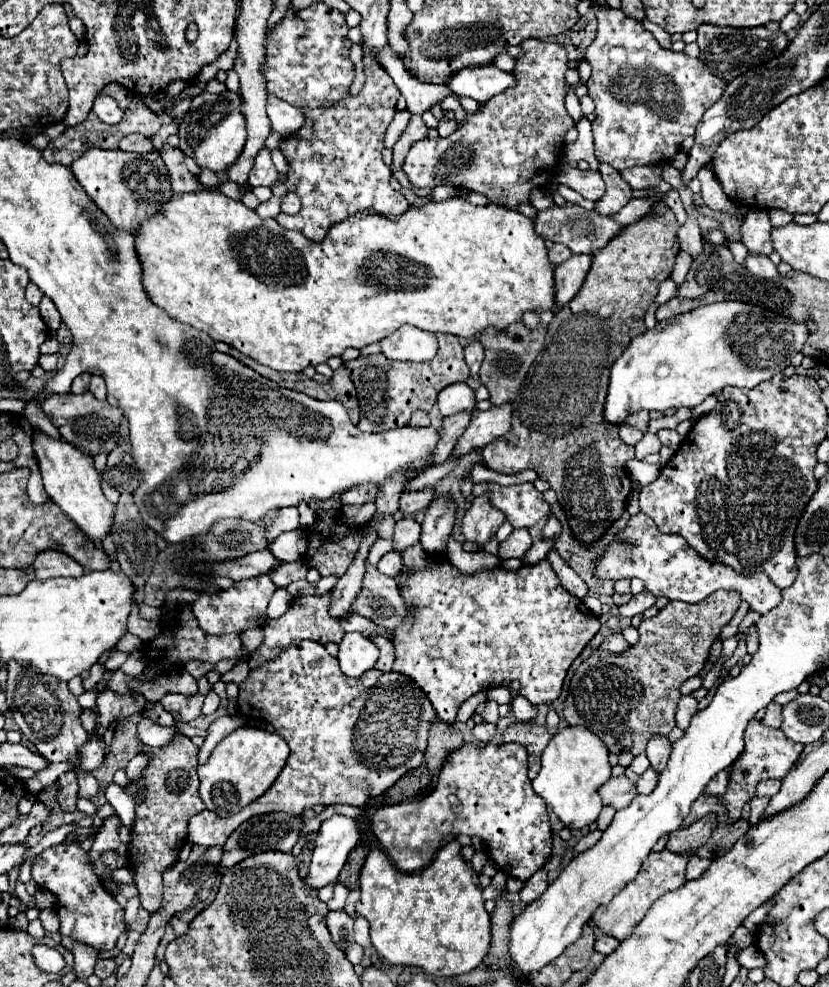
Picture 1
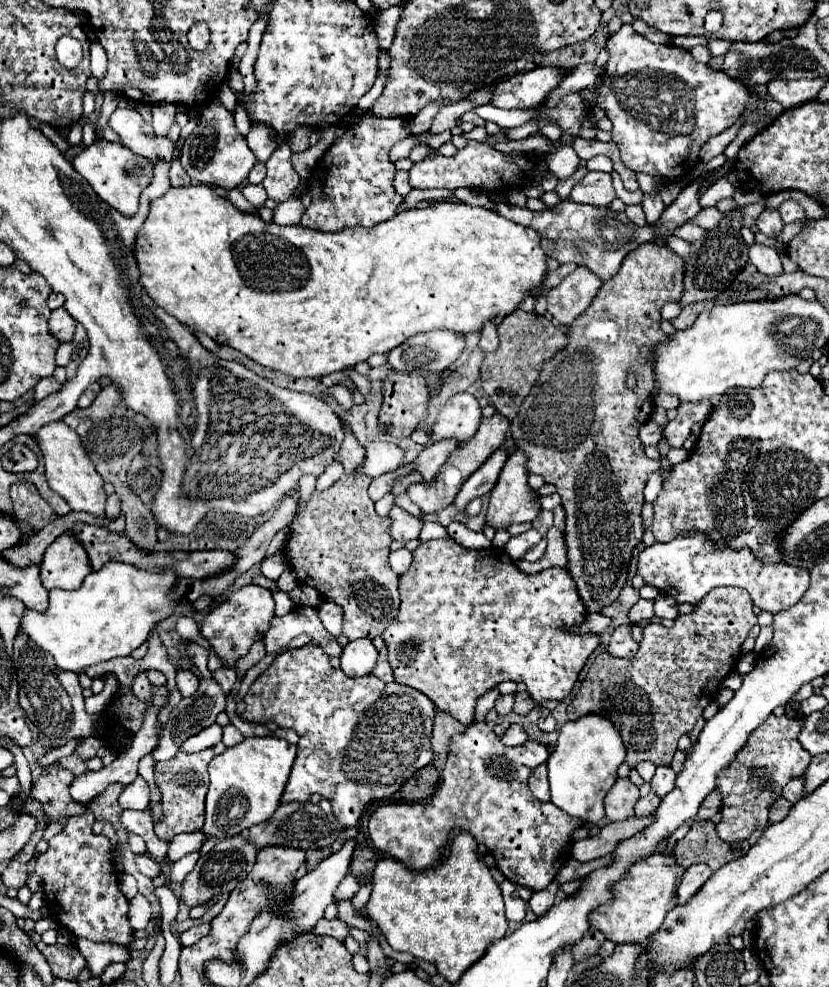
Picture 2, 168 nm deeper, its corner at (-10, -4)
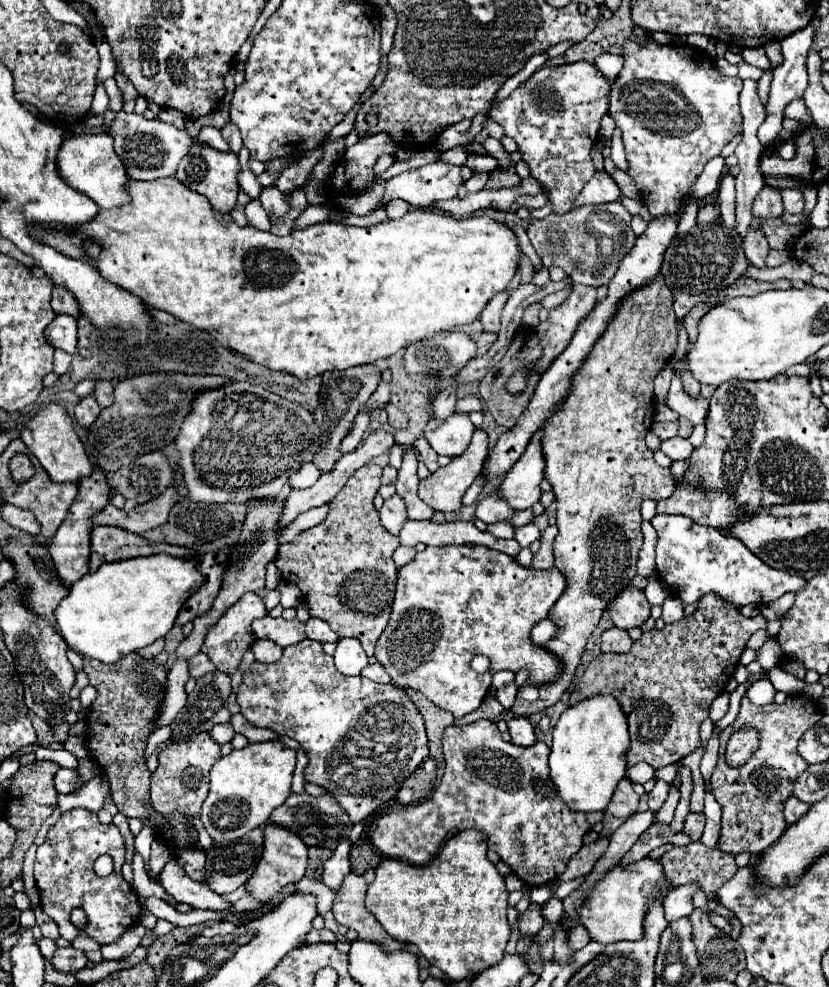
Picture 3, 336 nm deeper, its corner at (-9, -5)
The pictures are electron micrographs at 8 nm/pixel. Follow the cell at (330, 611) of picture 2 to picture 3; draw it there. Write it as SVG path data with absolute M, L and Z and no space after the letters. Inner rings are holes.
M310 618L306 622L306 636L318 642L338 642L338 634L334 634L332 628L320 618Z

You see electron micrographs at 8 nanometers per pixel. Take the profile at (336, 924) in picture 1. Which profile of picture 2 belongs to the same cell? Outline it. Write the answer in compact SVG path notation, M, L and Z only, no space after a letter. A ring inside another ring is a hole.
M321 919L321 921L315 925L313 933L315 933L315 935L331 935L331 937L343 941L343 939L349 935L349 925L343 923L343 921L339 921L339 919L331 919L331 921Z

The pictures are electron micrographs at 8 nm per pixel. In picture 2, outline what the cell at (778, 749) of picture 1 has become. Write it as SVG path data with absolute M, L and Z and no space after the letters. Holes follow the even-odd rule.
M787 715L767 717L767 721L763 721L763 725L751 733L747 745L739 751L739 757L735 757L735 761L731 761L731 765L719 773L717 789L723 795L723 819L717 825L717 835L723 841L737 843L749 839L753 831L763 831L769 825L769 807L781 797L783 785L805 773L807 765L811 763L811 755L797 741L803 721L803 717Z

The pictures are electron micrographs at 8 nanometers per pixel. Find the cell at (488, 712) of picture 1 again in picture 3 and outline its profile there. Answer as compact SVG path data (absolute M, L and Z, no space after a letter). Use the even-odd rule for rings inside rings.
M506 684L506 686L502 686L502 688L496 690L496 700L498 700L506 710L510 710L512 704L514 704L516 692L518 692L518 686L516 686L516 684Z

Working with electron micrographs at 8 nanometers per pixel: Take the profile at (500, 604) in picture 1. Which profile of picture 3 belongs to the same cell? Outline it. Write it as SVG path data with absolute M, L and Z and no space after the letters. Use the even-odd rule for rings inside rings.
M426 546L424 552L418 552L410 564L398 570L392 616L376 642L374 656L390 674L394 686L418 690L442 710L462 718L482 704L492 684L492 672L520 672L526 668L530 674L528 682L534 680L534 684L552 684L562 676L564 670L560 658L550 654L550 650L536 646L530 640L530 630L548 616L564 590L566 576L558 568L524 568L512 556L486 546ZM476 654L490 658L490 672L476 674L470 668L470 660Z

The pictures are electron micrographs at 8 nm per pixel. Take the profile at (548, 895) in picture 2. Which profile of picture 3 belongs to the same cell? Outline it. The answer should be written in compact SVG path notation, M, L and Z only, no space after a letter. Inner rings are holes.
M530 904L526 912L520 914L520 932L534 936L540 928L544 926L544 918L542 918L542 904Z

